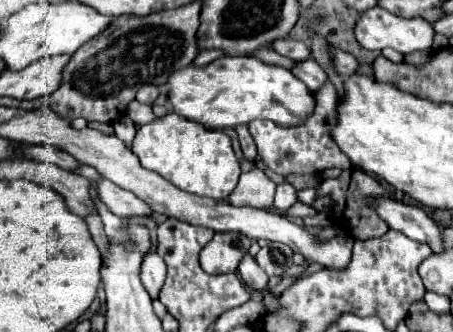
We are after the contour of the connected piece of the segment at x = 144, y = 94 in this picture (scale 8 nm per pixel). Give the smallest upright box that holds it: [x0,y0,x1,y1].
[137,86,159,106]

